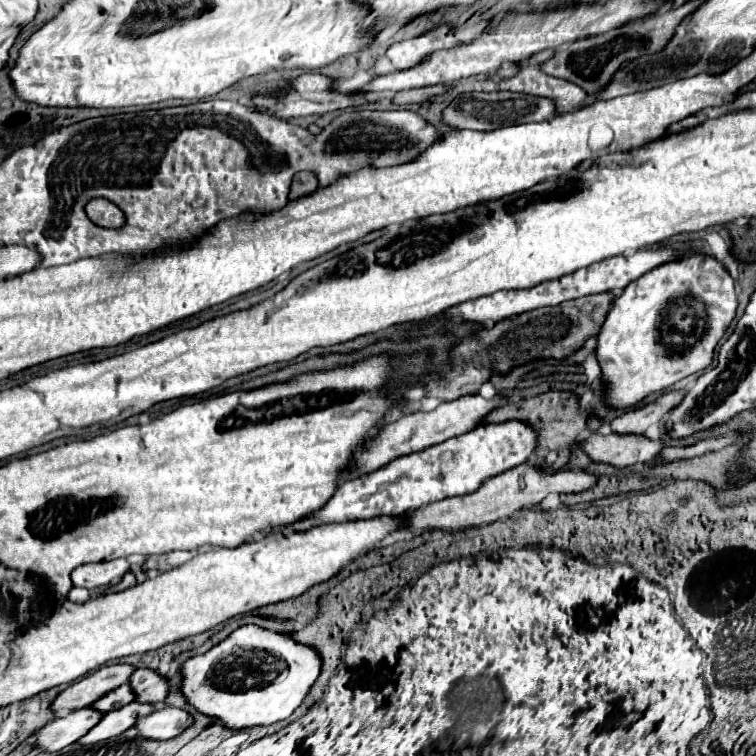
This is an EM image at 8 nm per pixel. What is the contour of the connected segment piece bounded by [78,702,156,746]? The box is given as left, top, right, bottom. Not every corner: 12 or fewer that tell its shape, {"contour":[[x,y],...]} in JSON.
{"contour":[[130,702],[100,718],[78,744],[98,744],[124,734],[156,706]]}

